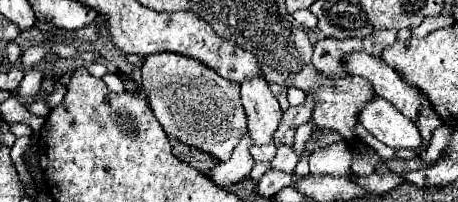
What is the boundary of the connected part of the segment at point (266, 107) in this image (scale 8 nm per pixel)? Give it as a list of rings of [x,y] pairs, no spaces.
[[[265,78],[245,80],[241,84],[241,102],[249,118],[249,138],[255,146],[273,144],[273,132],[281,122],[281,108]]]

